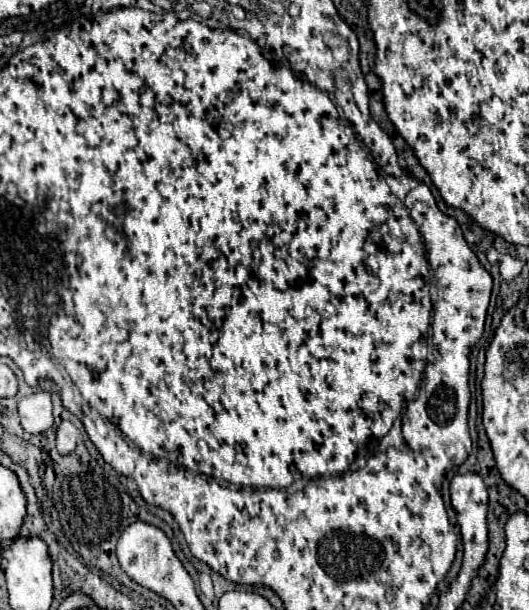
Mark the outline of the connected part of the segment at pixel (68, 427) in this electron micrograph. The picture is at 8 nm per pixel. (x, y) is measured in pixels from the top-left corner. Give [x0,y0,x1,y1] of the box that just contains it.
[56,421,78,455]

